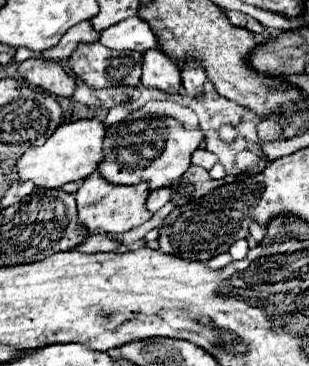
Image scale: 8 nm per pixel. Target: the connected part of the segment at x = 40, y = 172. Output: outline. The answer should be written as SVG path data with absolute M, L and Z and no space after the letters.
M81 119L59 125L57 131L45 141L45 145L29 149L17 161L19 181L33 181L43 189L61 189L65 183L83 181L93 171L97 171L97 165L105 159L103 137L105 137L105 125L99 119Z

